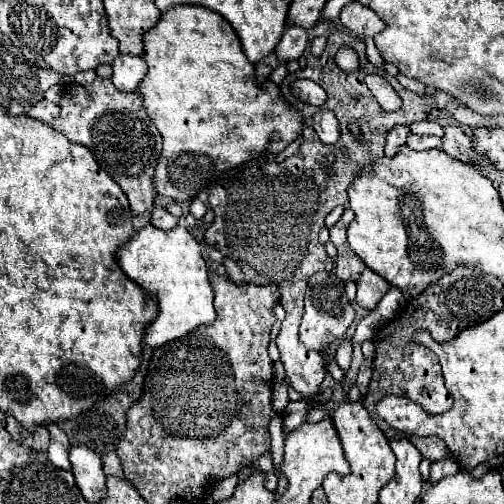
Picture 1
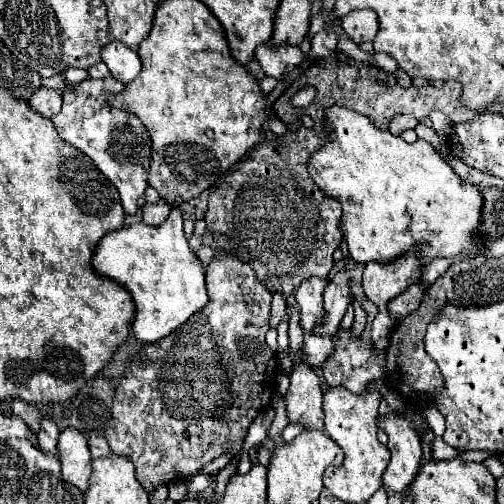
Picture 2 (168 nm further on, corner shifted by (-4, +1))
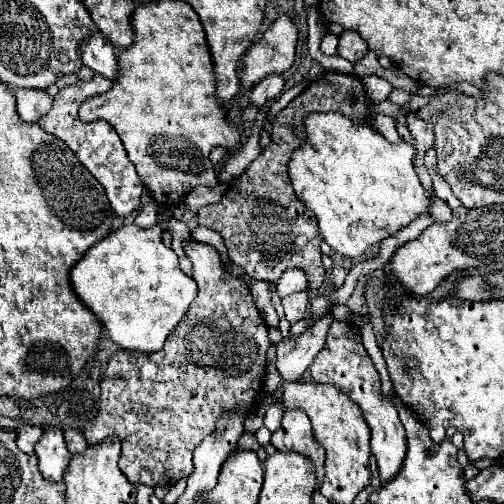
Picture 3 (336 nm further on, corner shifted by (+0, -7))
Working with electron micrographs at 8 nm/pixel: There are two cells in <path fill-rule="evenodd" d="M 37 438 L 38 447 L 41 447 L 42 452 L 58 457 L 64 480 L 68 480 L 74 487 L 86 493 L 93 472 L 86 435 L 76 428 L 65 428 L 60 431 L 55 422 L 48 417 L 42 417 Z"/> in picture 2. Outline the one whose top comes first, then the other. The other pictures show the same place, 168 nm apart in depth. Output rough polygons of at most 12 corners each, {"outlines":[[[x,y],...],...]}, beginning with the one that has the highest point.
{"outlines":[[[42,417],[37,433],[41,451],[58,457],[60,428]],[[76,428],[57,441],[62,477],[86,493],[93,472],[87,437]]]}

